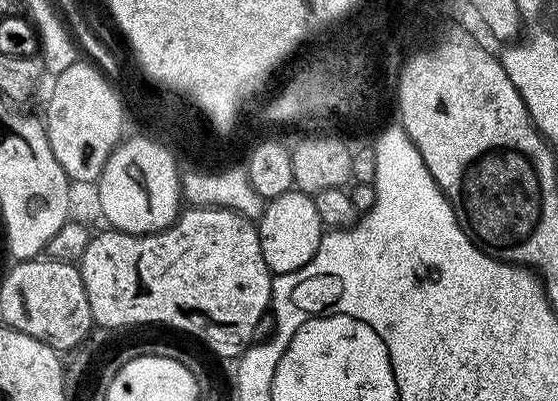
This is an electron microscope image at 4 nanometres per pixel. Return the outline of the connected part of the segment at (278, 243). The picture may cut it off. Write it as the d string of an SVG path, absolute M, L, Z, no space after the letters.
M290 190L279 194L264 205L261 220L256 221L259 246L263 246L263 262L267 262L274 276L291 274L311 262L319 250L323 235L323 225L319 210L315 210L313 196L307 192Z

